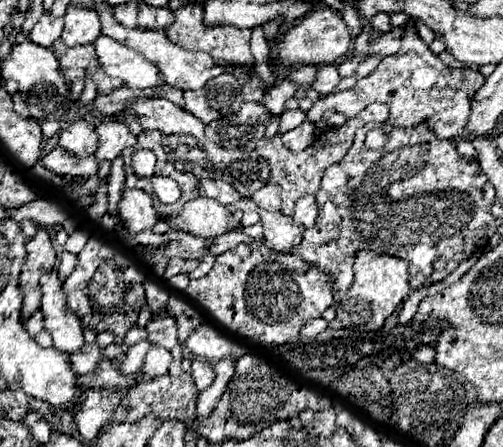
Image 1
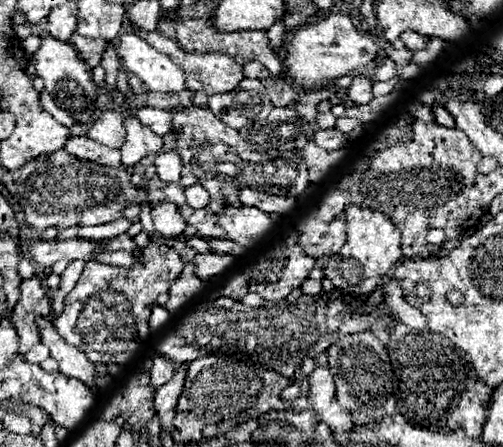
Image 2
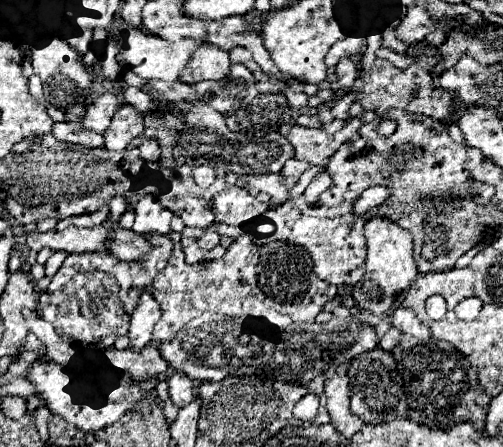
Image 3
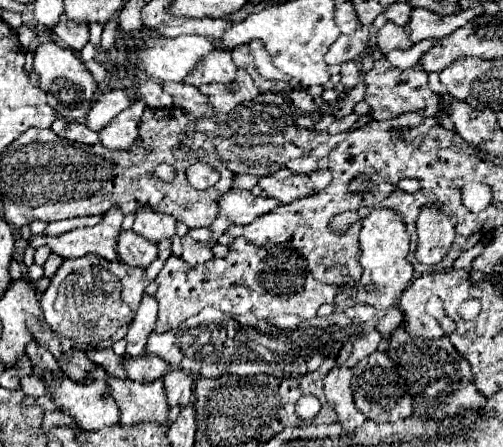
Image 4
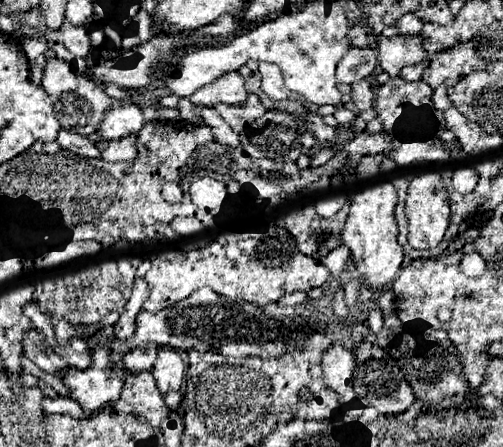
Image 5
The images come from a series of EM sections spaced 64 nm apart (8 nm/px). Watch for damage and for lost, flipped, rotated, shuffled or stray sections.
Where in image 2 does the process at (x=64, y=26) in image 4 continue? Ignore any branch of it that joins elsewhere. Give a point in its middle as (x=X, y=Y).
(x=91, y=51)

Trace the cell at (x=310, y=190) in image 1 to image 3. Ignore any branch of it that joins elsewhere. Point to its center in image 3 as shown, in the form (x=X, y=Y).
(x=309, y=145)

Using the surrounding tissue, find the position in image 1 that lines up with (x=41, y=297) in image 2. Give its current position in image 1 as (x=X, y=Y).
(x=49, y=258)

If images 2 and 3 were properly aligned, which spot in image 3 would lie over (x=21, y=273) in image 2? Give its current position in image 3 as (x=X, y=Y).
(x=8, y=260)

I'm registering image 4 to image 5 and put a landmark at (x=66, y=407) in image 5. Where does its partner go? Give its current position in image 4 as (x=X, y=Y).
(x=72, y=423)

